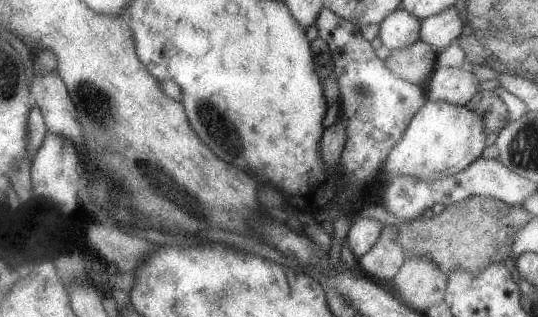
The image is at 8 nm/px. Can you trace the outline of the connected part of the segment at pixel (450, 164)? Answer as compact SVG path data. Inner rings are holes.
M428 100L411 119L402 139L392 148L383 167L386 175L410 176L427 180L447 178L481 157L486 149L486 137L483 117L466 106L457 106L446 102Z

